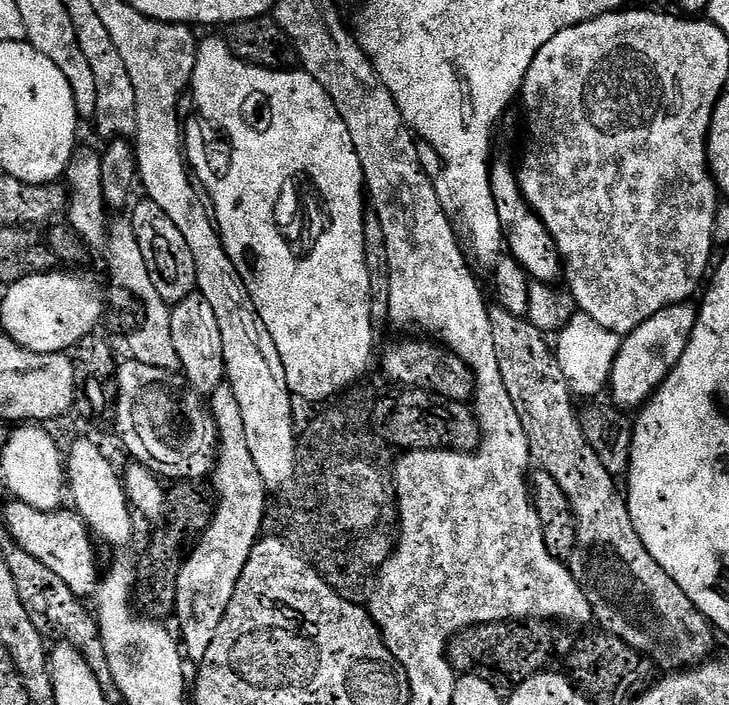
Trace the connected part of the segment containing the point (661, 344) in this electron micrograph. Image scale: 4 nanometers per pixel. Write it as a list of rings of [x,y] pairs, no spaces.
[[[695,303],[671,304],[666,310],[658,310],[658,314],[623,337],[610,381],[610,398],[618,398],[618,402],[622,402],[622,410],[639,409],[670,375],[678,358],[682,358],[686,350],[697,315]]]

